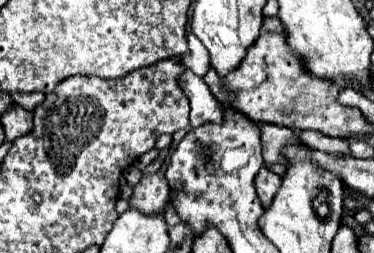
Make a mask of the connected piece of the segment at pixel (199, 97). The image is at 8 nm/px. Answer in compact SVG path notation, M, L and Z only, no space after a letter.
M185 68L179 84L185 90L187 98L191 100L191 112L189 112L191 129L197 128L201 124L207 124L207 122L221 122L223 120L221 104L209 92L209 88L203 82L203 78L195 76L191 70Z

